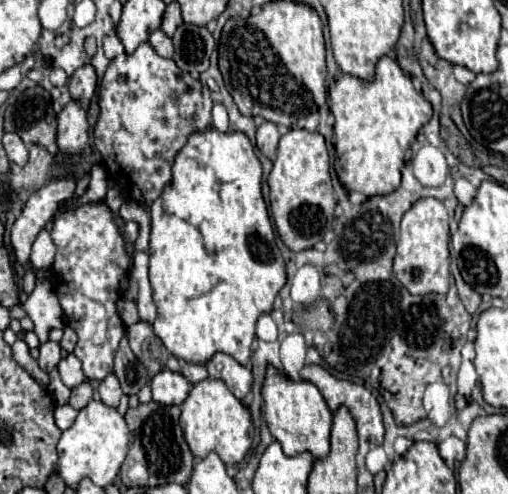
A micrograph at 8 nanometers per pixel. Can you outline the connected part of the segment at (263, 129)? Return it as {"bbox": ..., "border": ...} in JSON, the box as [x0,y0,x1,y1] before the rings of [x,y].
{"bbox":[257,121,281,159],"border":[[[265,121],[265,123],[257,129],[257,147],[259,147],[259,151],[261,151],[265,157],[269,157],[269,159],[275,159],[279,139],[281,139],[281,133],[279,133],[277,125],[271,123],[271,121]]]}

